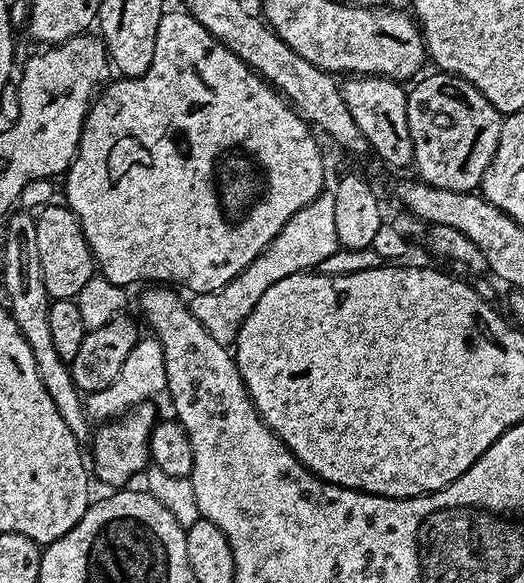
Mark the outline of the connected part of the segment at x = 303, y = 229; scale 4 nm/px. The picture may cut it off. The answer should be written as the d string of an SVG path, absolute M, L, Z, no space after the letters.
M325 190L320 193L314 202L302 206L282 230L278 230L278 238L266 246L266 250L242 274L235 276L224 288L219 288L213 292L198 292L191 297L190 311L202 326L218 342L218 346L231 349L236 343L238 334L242 330L242 322L258 306L258 298L274 286L274 282L282 282L282 278L290 278L290 274L299 272L310 272L319 269L325 258L330 258L341 247L338 242L338 230L334 226L334 206L336 205L336 193L332 190Z

